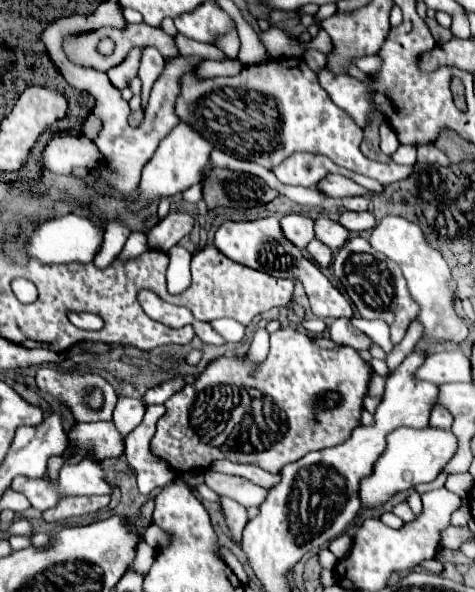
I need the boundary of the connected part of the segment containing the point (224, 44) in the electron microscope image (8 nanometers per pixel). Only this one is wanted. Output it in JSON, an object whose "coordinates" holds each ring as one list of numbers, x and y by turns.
{"coordinates":[[232,32,232,34,224,36,222,40,218,40,218,44,216,44,216,46,218,46,218,48,222,48,222,50,228,54,228,58,236,58,238,48,240,48,240,40,238,40,236,32]]}

